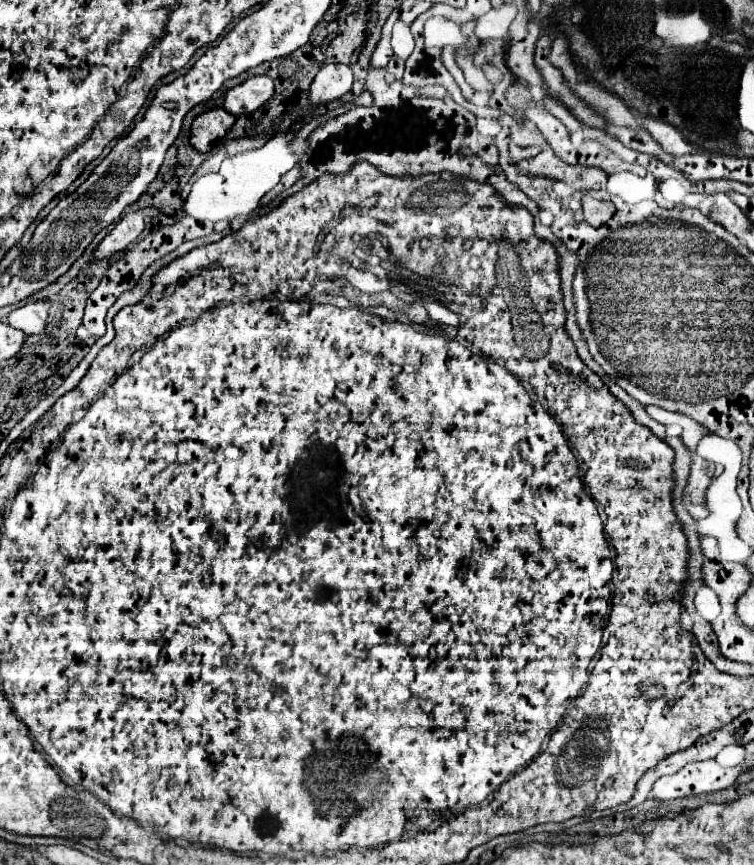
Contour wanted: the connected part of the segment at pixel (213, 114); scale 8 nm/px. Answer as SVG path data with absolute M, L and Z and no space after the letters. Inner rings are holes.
M210 109L198 115L190 129L190 143L200 153L210 153L234 125L236 117L224 109Z

